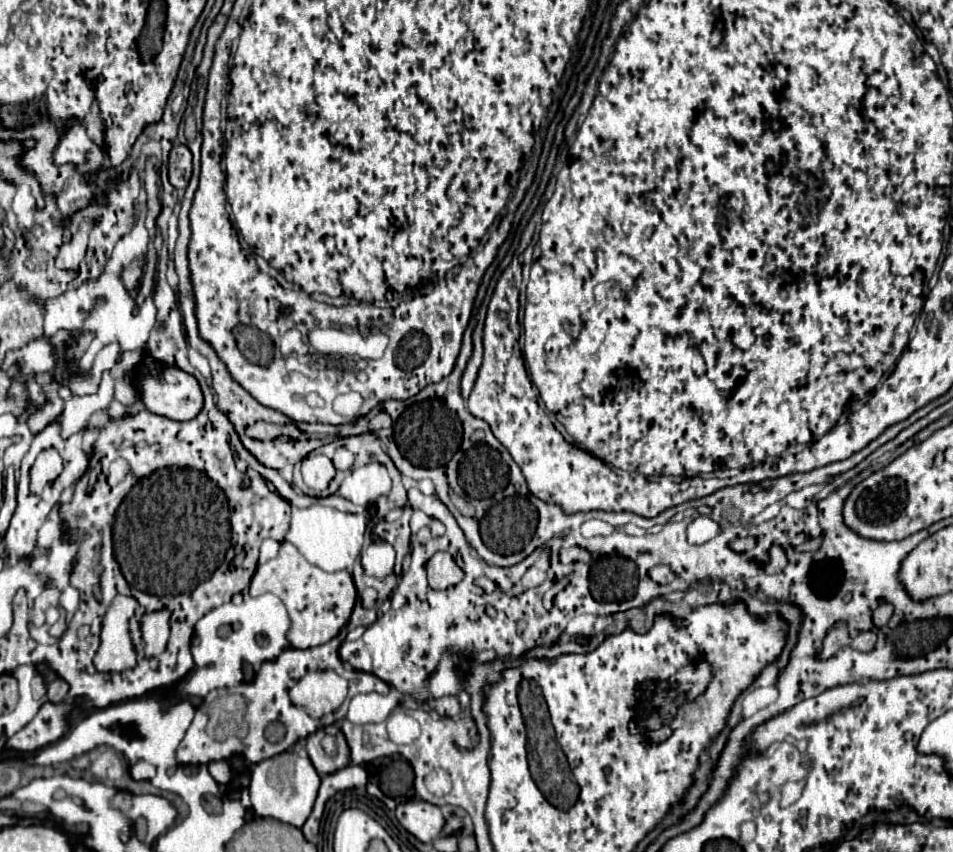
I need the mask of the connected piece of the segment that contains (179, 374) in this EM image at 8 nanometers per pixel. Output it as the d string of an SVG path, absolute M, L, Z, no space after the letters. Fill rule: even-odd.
M147 359L141 367L139 391L141 391L141 401L145 403L145 407L151 413L169 417L173 421L189 421L203 407L203 393L193 375L189 375L177 367L159 367L159 363L155 363L153 359Z

